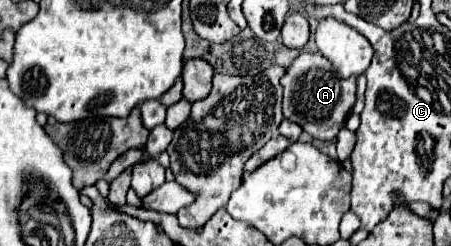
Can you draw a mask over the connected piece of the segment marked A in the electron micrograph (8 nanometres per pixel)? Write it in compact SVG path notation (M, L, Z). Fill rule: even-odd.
M301 53L293 65L287 69L287 75L281 79L285 89L283 95L283 115L285 121L279 125L279 133L289 141L297 141L301 131L307 131L315 139L335 139L339 129L345 125L345 119L355 103L355 77L343 79L331 67L331 63L321 53Z

